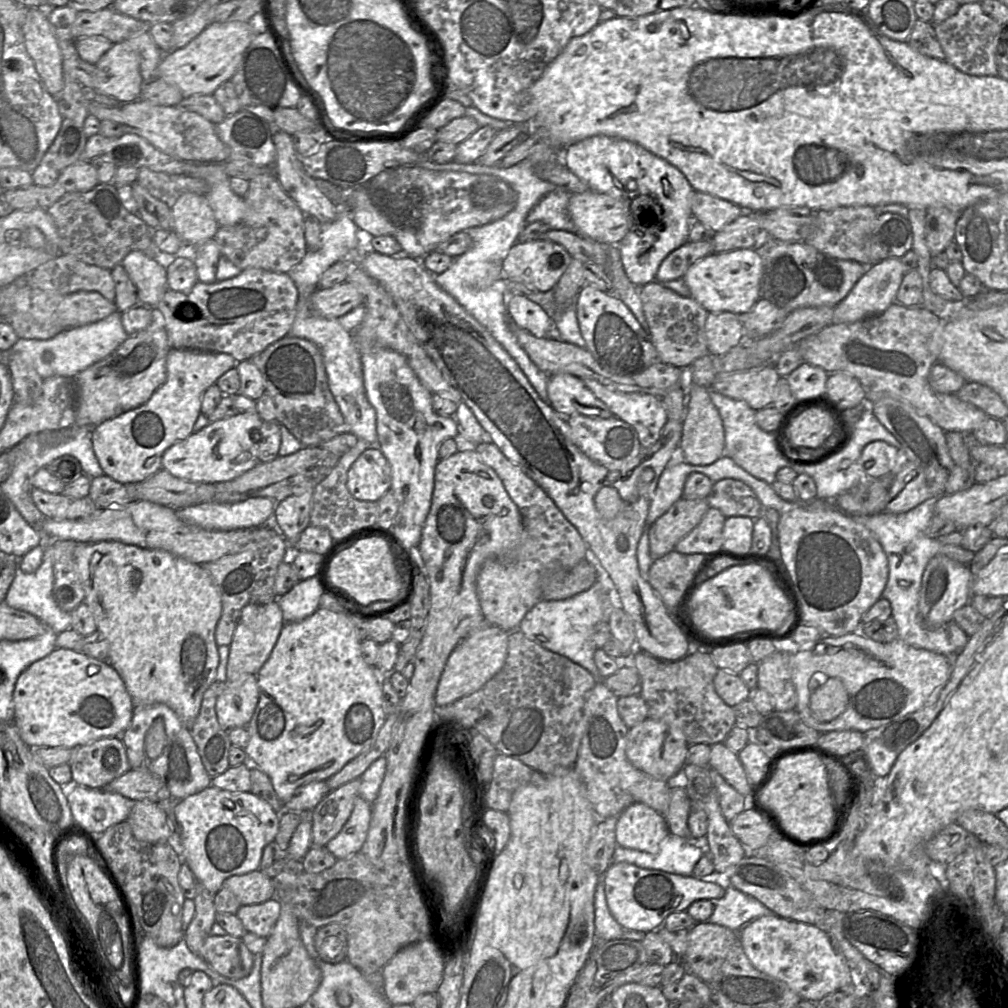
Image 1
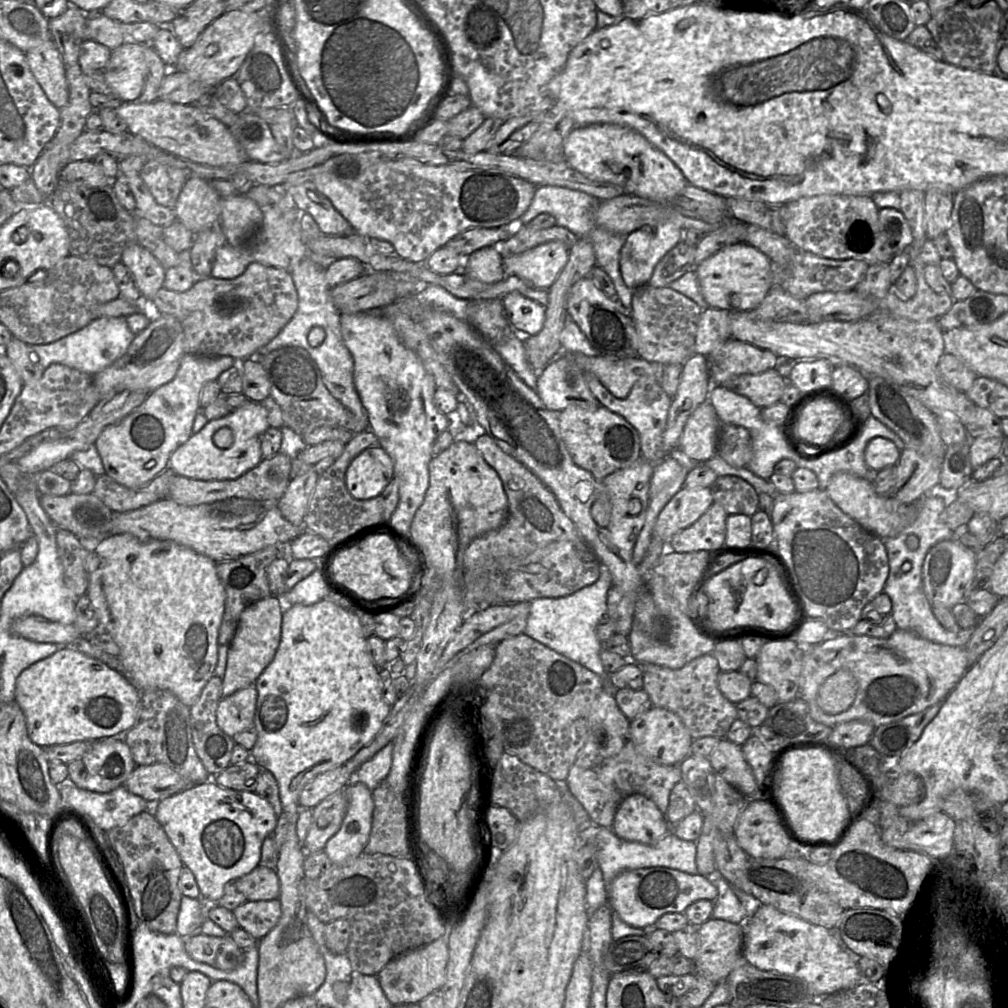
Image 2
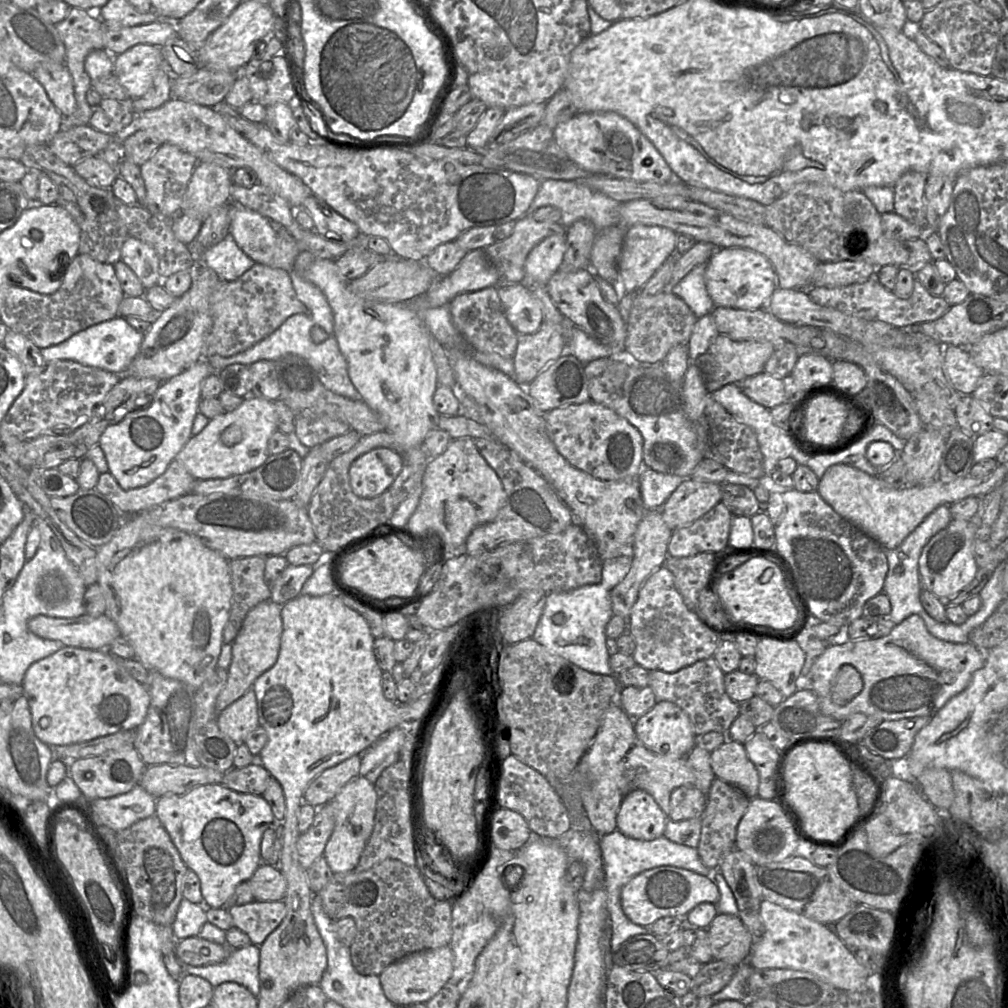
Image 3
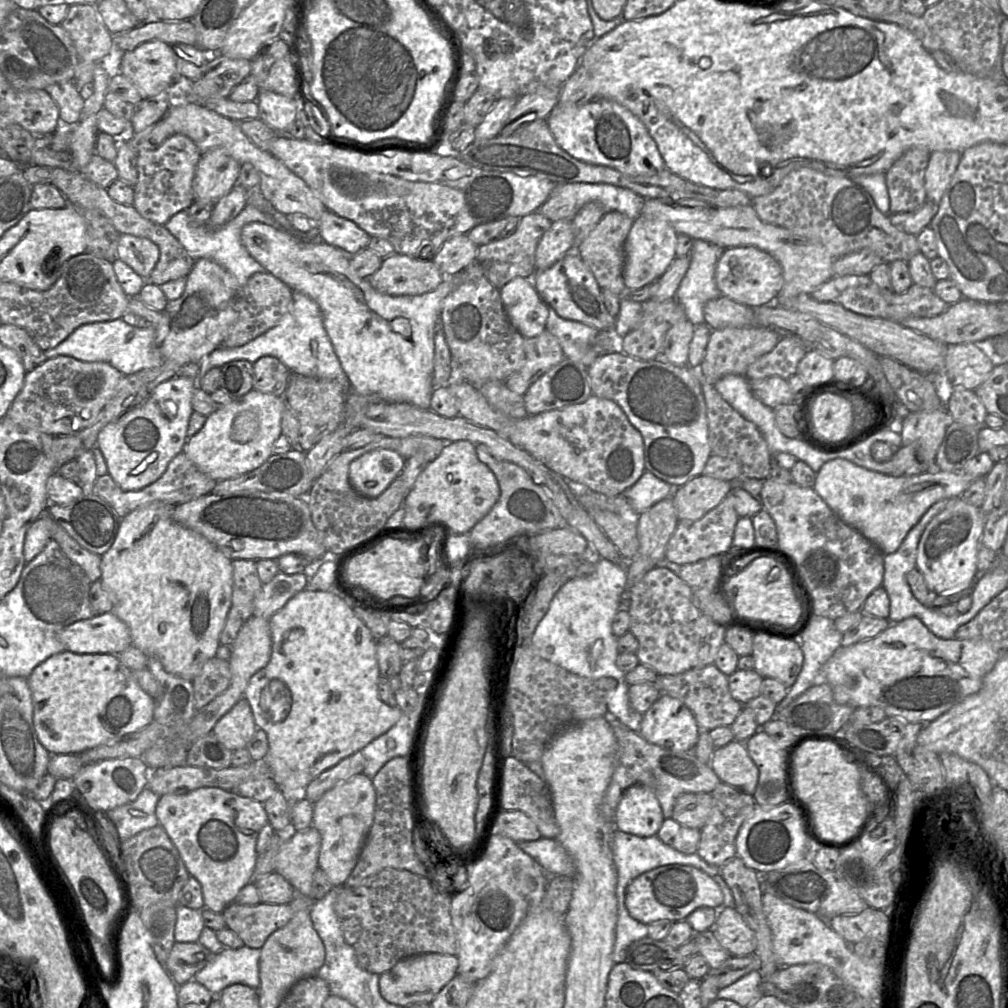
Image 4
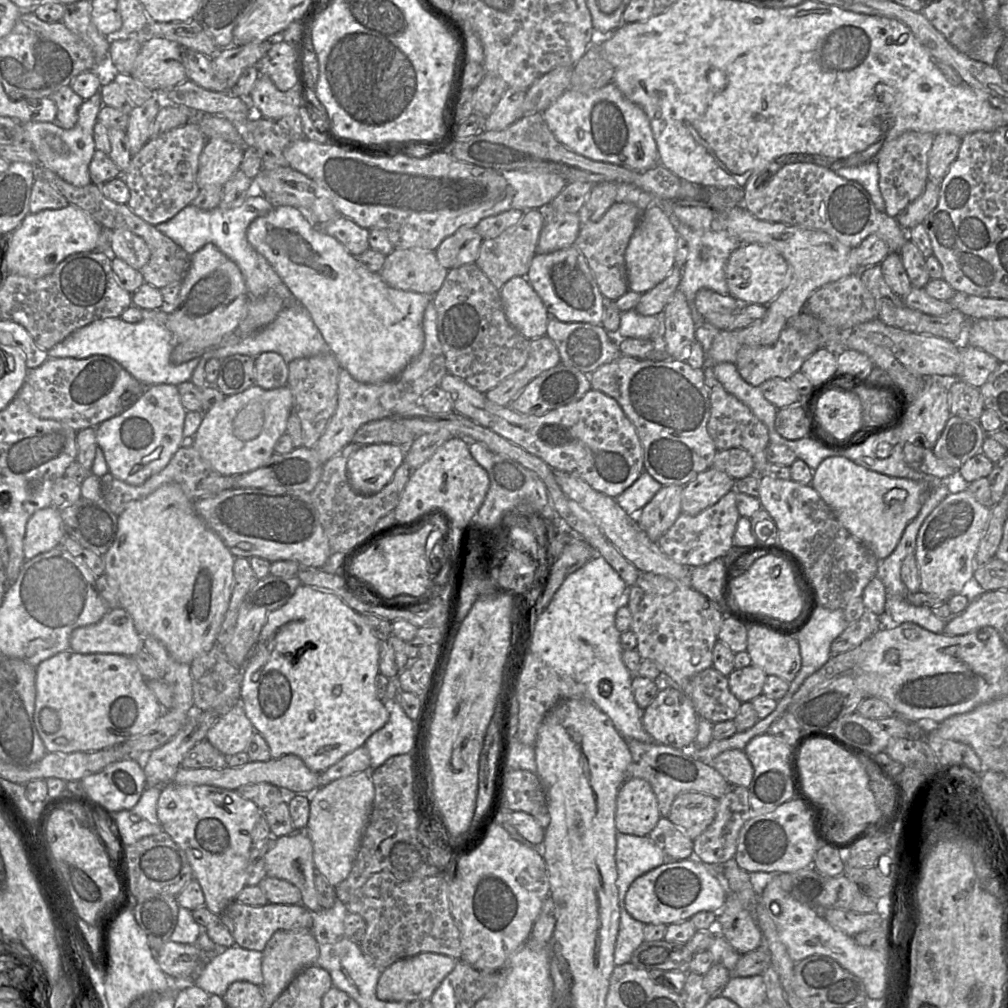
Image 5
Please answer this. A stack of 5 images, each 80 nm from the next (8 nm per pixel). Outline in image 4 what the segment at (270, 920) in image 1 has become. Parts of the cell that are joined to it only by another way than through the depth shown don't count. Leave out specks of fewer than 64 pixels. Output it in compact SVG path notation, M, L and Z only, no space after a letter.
M232 902L222 912L226 927L235 932L245 946L261 949L268 937L283 928L293 917L289 904L260 902L245 905Z

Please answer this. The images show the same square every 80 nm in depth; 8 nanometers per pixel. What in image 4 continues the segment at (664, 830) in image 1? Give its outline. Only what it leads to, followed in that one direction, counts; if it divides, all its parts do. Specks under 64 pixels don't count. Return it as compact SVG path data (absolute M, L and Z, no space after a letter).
M645 784L627 788L616 808L614 827L639 837L655 836L665 820L658 799Z

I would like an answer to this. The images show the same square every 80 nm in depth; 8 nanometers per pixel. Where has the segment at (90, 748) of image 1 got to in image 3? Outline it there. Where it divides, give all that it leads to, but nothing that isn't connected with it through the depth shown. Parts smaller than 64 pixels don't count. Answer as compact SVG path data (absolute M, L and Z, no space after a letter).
M122 746L99 756L76 759L68 763L68 774L86 800L110 798L129 792L139 784L147 768L134 746Z

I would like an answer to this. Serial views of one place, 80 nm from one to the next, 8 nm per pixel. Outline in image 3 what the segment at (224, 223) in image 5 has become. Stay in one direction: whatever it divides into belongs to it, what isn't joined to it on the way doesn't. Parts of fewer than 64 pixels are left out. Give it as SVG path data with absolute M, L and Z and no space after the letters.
M230 233L221 242L206 249L202 255L202 264L225 281L237 280L255 263L239 248Z

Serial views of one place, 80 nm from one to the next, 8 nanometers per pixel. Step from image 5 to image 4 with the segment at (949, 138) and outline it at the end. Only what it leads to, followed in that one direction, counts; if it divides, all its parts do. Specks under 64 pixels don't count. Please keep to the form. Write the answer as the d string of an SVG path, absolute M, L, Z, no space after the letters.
M934 151L930 153L925 174L927 201L938 205L959 165L958 151Z

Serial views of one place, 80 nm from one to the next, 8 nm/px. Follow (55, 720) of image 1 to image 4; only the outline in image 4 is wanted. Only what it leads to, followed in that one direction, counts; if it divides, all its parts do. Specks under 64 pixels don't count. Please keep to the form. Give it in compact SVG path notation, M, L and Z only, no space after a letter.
M64 650L47 658L38 664L27 678L33 700L33 724L40 743L51 755L54 754L79 754L91 748L113 742L121 737L136 732L154 721L155 699L144 691L133 675L133 671L125 666L116 654L88 653L78 654Z

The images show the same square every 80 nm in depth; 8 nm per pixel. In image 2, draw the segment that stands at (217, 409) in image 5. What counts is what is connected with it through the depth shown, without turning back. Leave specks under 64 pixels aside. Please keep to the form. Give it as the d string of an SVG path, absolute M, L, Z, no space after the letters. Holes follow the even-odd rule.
M248 400L228 415L210 420L198 433L192 434L171 454L168 467L177 475L196 480L236 479L263 460L261 436L269 427L264 406L260 402ZM223 427L230 428L233 433L233 443L229 448L219 448L213 439L215 433Z

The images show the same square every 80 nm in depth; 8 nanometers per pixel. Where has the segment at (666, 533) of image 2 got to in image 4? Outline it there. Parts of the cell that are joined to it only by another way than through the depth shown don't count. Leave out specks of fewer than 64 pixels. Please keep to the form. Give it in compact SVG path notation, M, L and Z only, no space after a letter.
M699 475L690 479L684 485L675 488L671 495L678 520L698 520L716 507L730 492L733 485L729 481Z

